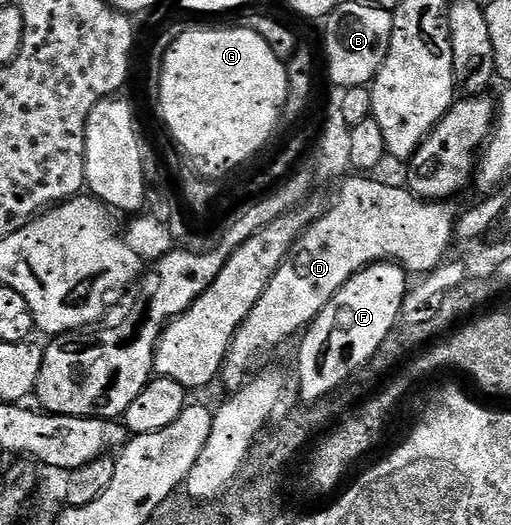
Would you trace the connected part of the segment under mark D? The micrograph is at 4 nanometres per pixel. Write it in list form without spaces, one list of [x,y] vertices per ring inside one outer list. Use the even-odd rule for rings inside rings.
[[[353,174],[342,179],[339,184],[341,189],[337,192],[337,201],[330,208],[328,205],[317,221],[310,224],[301,237],[293,243],[289,257],[279,266],[275,278],[271,278],[259,302],[255,302],[251,314],[247,314],[247,318],[233,335],[233,341],[229,347],[229,353],[225,356],[225,365],[221,367],[219,377],[220,383],[225,383],[229,390],[240,389],[246,383],[245,367],[260,352],[265,352],[268,348],[277,348],[284,340],[291,339],[293,335],[296,337],[298,333],[308,328],[319,314],[319,310],[323,310],[323,306],[331,302],[333,295],[356,272],[361,272],[370,264],[396,262],[405,269],[406,273],[428,274],[440,267],[450,255],[449,247],[455,244],[454,228],[459,217],[459,212],[452,208],[452,203],[426,202],[414,196],[408,187],[396,188],[393,184],[369,179],[373,178],[365,174]]]

